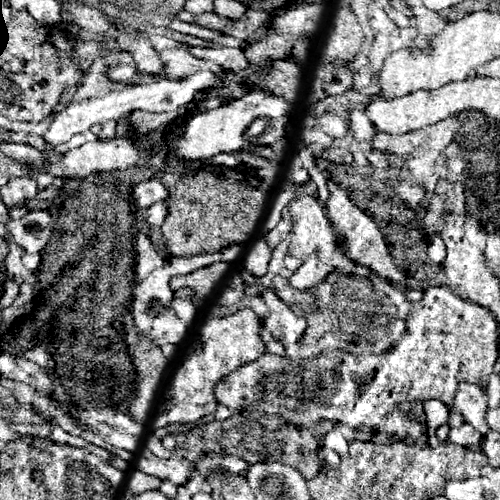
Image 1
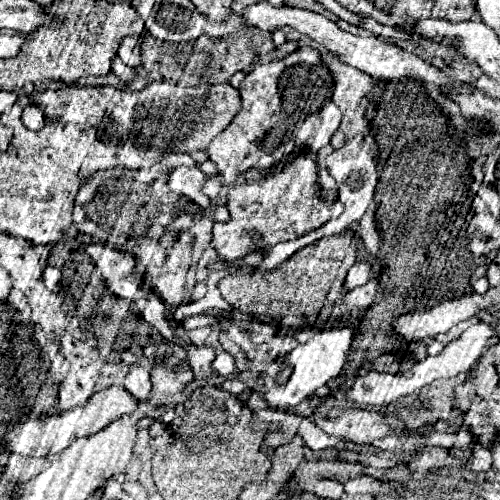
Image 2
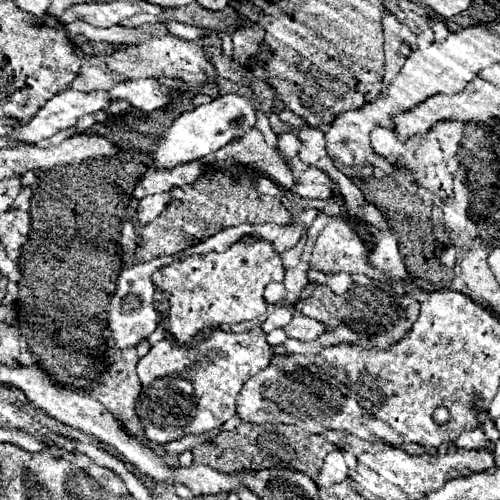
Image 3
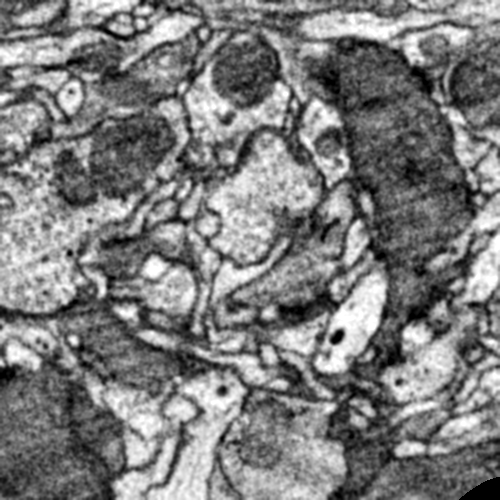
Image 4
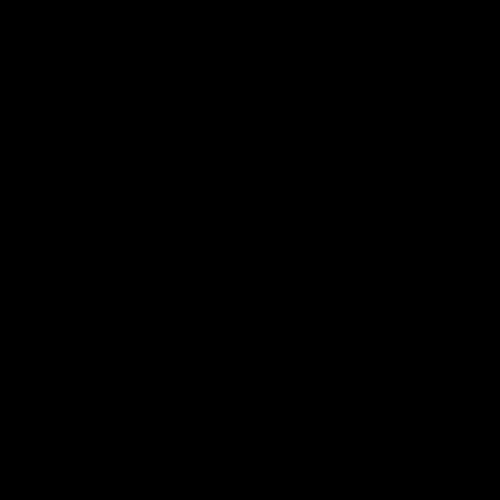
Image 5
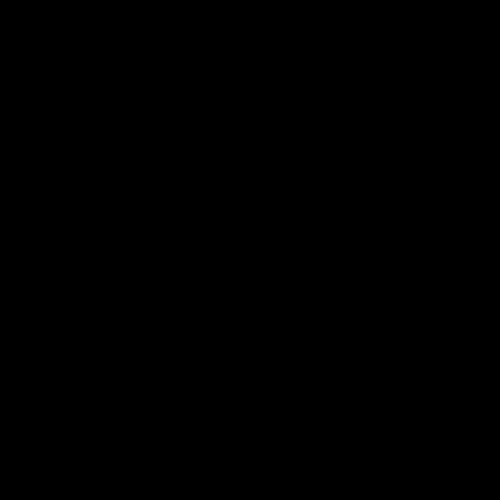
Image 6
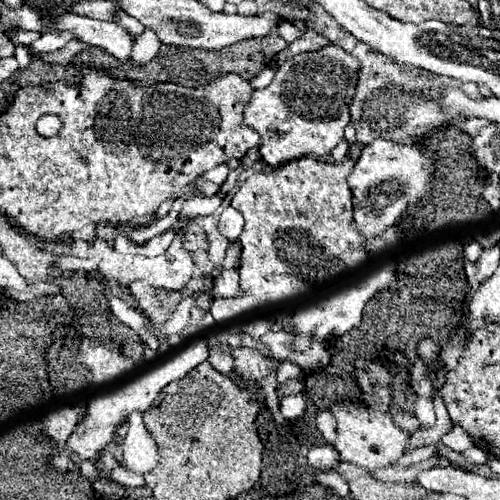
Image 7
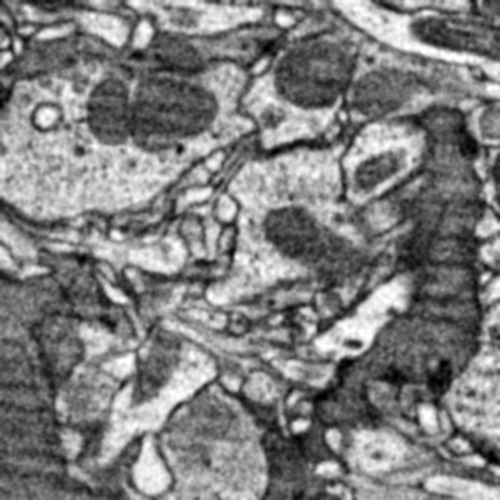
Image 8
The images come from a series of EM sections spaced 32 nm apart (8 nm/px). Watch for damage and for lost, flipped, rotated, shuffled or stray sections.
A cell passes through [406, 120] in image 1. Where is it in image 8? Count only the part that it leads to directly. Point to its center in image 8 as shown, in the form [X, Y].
[72, 443]

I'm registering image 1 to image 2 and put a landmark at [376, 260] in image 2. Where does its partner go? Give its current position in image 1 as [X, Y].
[140, 224]

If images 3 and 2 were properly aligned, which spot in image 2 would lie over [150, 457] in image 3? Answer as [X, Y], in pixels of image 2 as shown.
[314, 29]

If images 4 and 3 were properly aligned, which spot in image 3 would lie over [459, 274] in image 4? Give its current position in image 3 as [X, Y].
[80, 125]

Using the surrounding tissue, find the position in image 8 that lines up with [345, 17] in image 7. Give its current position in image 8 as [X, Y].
[340, 6]

